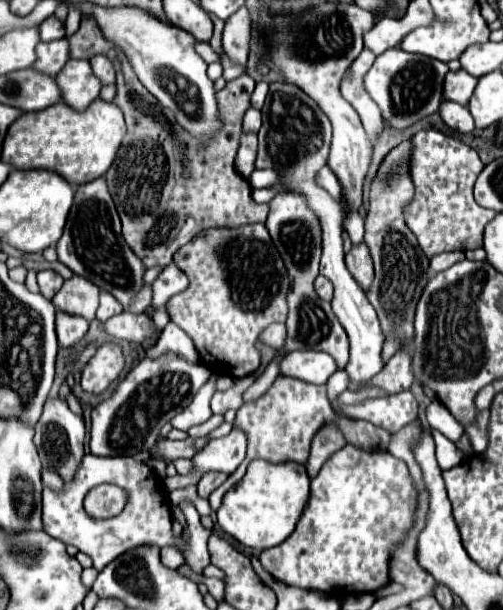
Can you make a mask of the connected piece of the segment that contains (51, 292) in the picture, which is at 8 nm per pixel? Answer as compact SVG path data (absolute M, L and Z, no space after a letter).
M48 269L48 271L40 271L40 273L38 273L40 293L42 293L46 299L52 299L52 297L60 291L62 283L64 283L62 275L56 273L56 271L52 271L52 269Z

